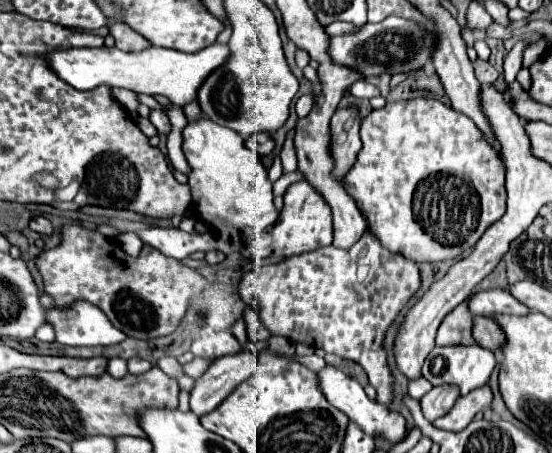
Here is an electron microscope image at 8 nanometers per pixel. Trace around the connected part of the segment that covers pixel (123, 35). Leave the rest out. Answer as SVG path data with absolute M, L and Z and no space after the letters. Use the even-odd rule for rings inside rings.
M110 24L110 34L116 40L116 48L124 52L140 52L150 46L148 40L144 40L144 36L132 32L132 28L128 28L126 24Z

